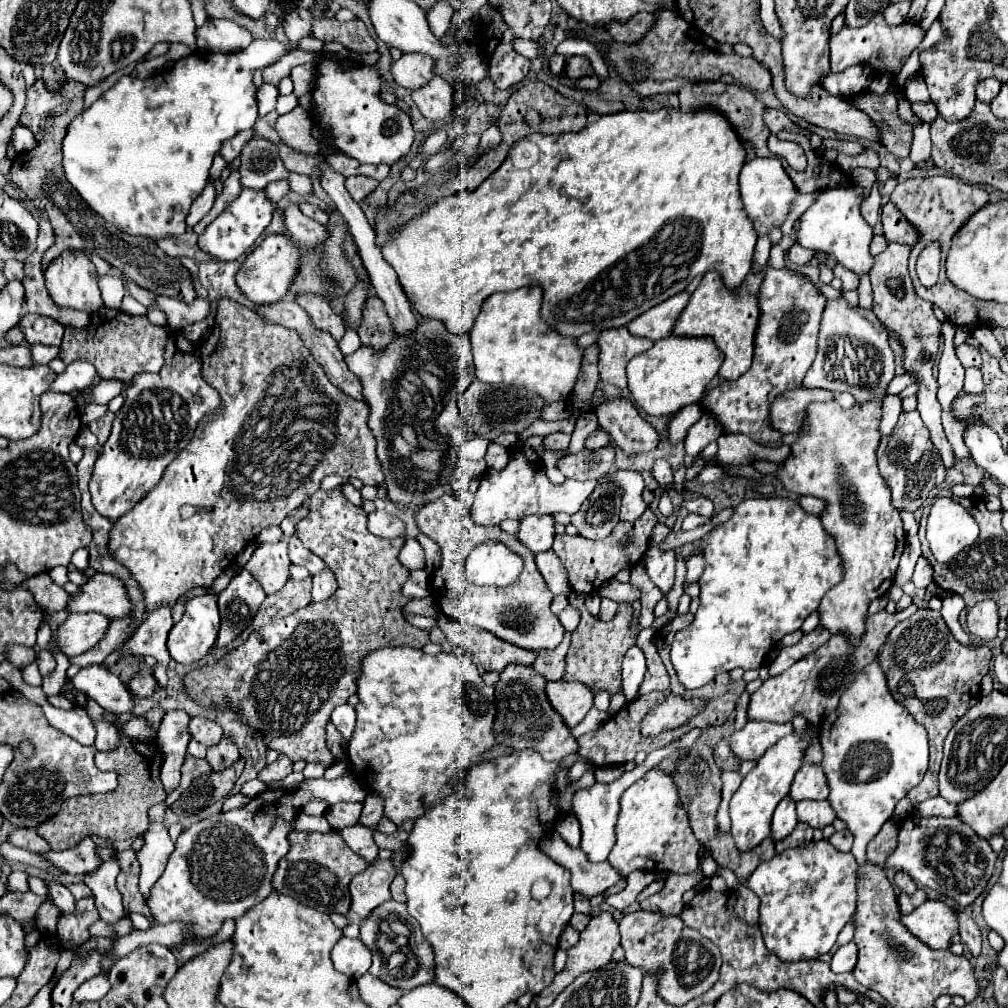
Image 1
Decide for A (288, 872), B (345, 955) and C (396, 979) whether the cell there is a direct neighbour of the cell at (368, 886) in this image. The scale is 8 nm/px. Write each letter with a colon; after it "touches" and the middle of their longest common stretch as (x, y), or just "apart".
A: touches (350, 882)
B: apart
C: touches (376, 907)

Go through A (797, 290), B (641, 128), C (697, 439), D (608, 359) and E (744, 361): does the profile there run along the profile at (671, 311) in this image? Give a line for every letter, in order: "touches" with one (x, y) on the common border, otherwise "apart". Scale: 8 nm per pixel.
A: apart
B: touches (654, 306)
C: apart
D: touches (638, 336)
E: touches (680, 314)

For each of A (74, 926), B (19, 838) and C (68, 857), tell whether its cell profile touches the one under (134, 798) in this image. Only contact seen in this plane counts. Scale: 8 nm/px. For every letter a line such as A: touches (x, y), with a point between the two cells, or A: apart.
A: apart
B: touches (43, 838)
C: touches (73, 846)

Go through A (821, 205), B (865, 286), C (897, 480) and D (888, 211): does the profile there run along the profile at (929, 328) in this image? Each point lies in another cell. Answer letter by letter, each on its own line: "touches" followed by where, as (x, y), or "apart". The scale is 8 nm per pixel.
A: touches (871, 264)
B: touches (872, 290)
C: touches (930, 439)
D: touches (901, 243)

